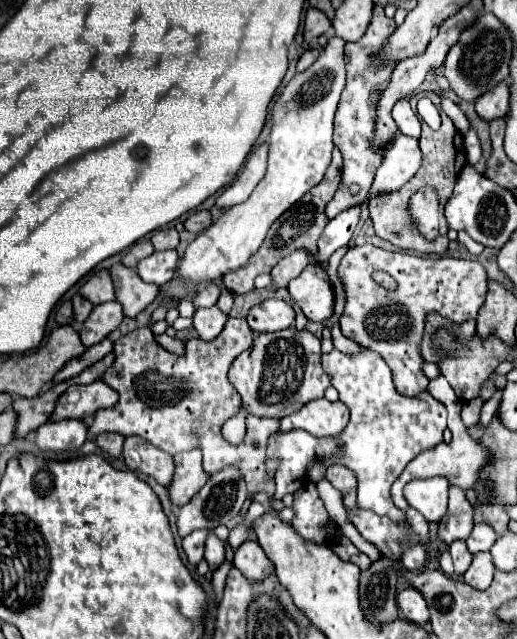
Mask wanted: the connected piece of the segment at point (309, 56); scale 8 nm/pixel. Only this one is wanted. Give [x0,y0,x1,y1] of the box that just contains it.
[296,50,318,72]

